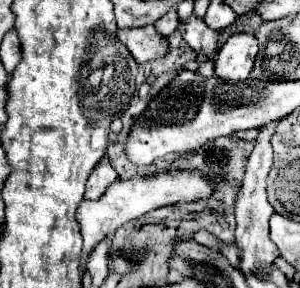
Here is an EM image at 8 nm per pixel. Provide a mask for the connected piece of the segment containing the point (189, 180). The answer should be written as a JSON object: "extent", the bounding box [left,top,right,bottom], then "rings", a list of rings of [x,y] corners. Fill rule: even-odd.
{"extent":[78,169,210,271],"rings":[[[178,169],[178,171],[160,173],[154,177],[134,177],[134,179],[126,179],[126,181],[116,181],[116,185],[110,185],[110,191],[106,191],[98,201],[82,201],[82,205],[78,207],[78,223],[80,223],[82,237],[84,237],[84,253],[80,259],[82,271],[84,271],[84,263],[86,263],[86,253],[94,245],[98,245],[98,241],[112,235],[126,221],[136,219],[162,205],[190,203],[190,201],[208,197],[208,195],[210,195],[210,181],[202,173]]]}

